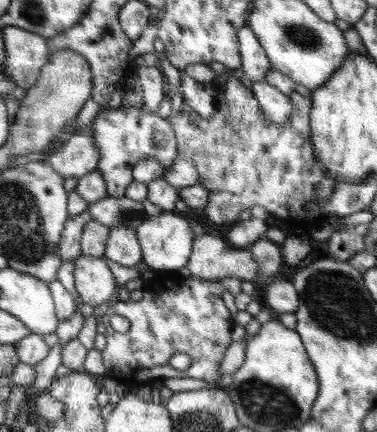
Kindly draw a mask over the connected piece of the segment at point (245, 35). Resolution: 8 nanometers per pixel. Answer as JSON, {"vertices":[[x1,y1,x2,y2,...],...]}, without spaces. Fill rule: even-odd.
{"vertices":[[250,26,239,31,240,52,243,55,244,74,252,82,265,80,266,73,271,69,268,56,258,42,255,32]]}

